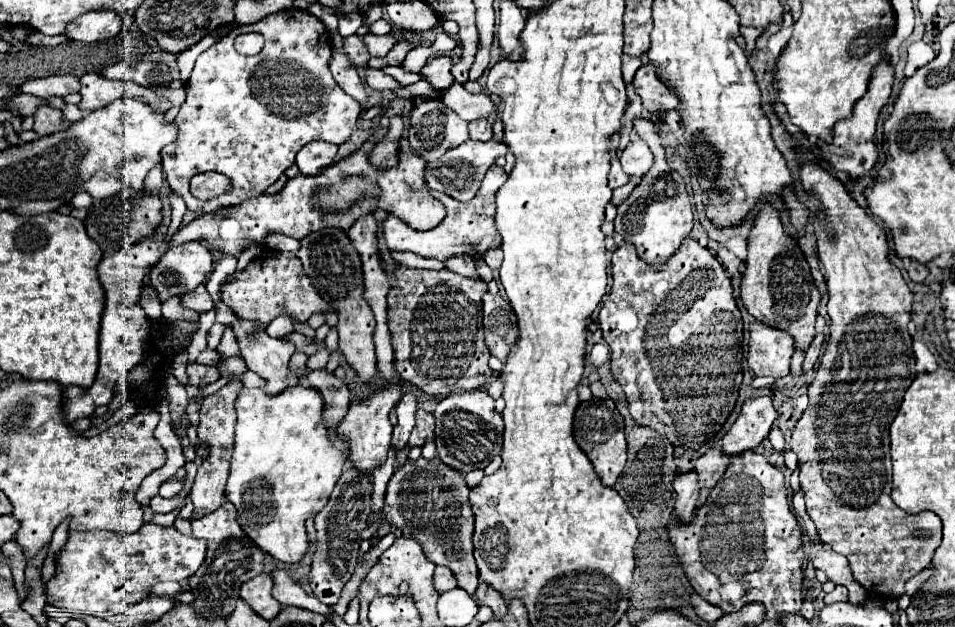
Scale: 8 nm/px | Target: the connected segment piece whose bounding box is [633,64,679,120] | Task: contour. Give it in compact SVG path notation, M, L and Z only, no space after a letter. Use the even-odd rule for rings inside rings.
M653 64L641 66L633 80L635 92L639 94L645 110L659 120L665 120L667 112L675 110L679 106L677 96L657 78Z

